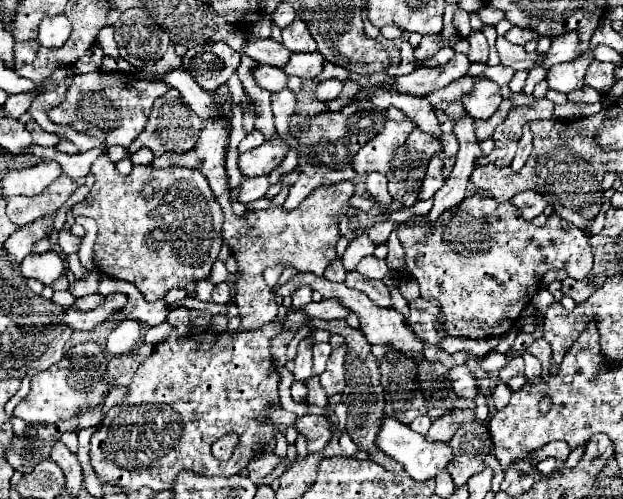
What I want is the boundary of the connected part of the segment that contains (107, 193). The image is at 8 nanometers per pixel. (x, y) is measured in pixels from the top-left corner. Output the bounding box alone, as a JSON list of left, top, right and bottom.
[28,78,224,302]

